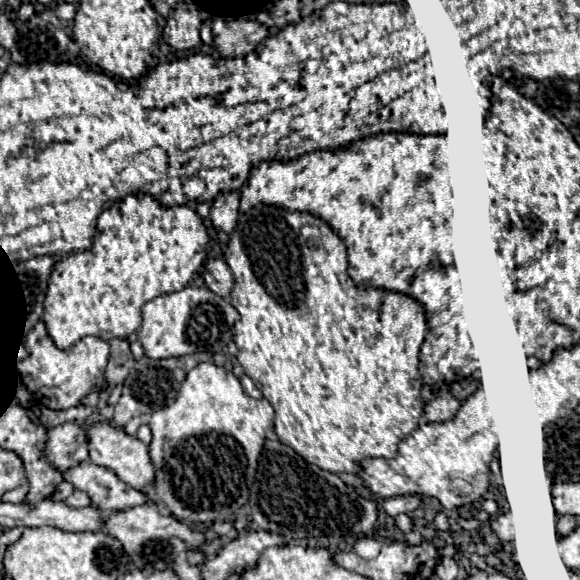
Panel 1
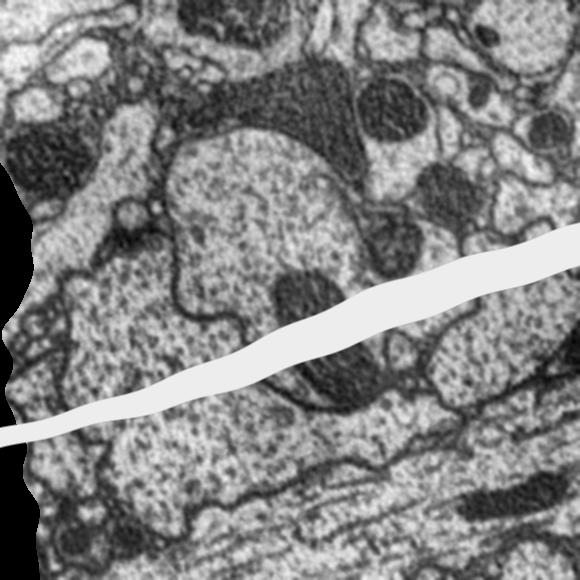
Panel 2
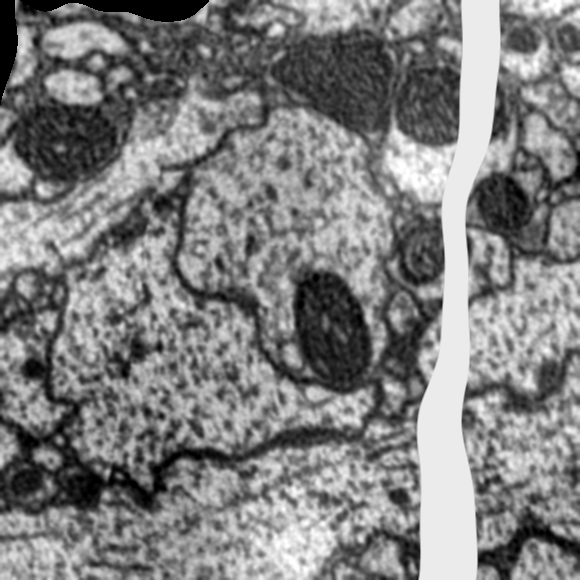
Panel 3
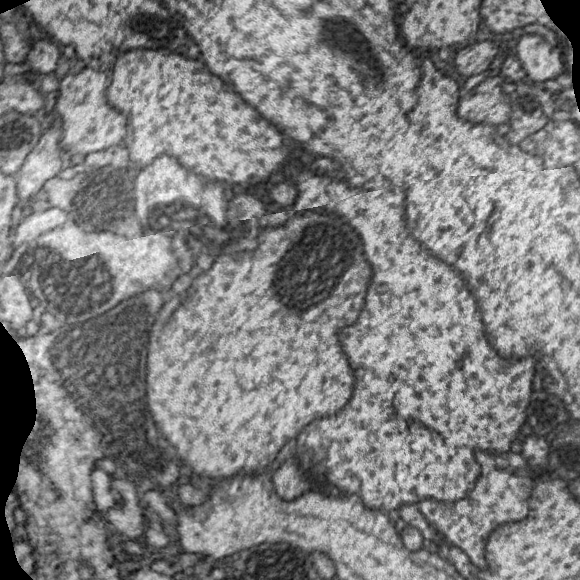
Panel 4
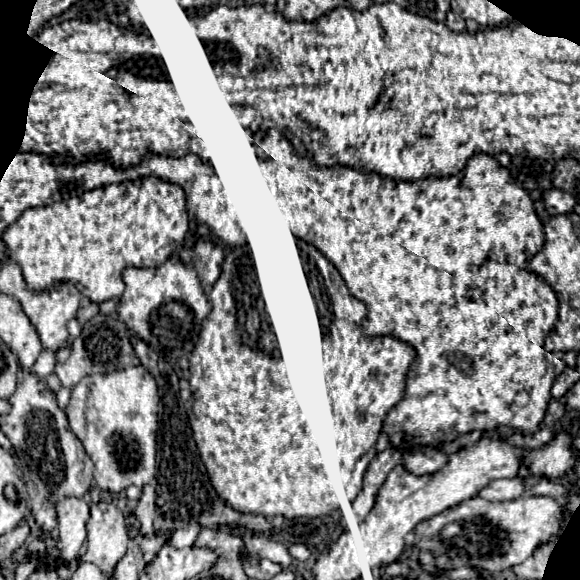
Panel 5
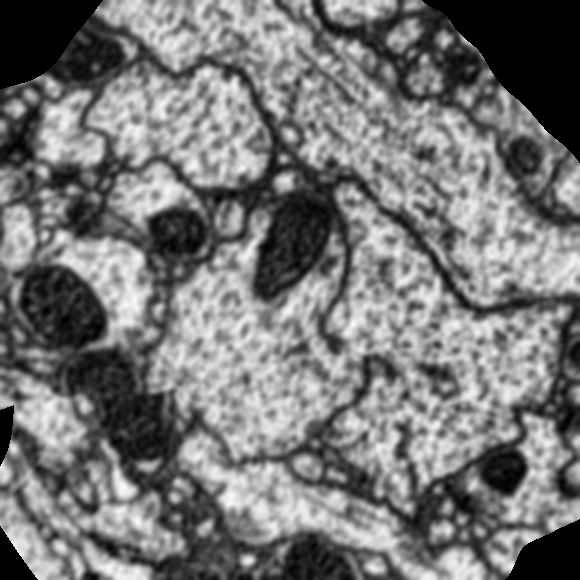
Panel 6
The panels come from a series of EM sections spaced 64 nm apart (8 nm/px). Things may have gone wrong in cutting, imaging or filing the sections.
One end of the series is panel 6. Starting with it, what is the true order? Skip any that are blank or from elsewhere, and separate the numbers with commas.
6, 1, 3, 4, 2, 5

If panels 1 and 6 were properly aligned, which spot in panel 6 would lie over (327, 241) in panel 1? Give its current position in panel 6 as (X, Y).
(333, 279)

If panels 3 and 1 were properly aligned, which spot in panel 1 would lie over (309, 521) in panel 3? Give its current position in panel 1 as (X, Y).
(326, 67)

